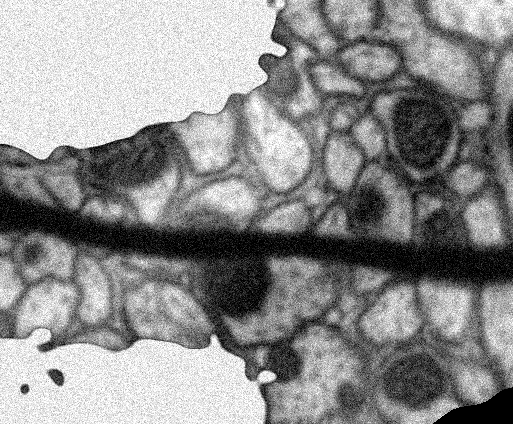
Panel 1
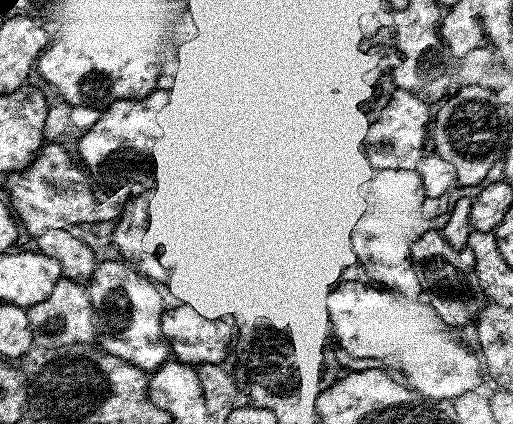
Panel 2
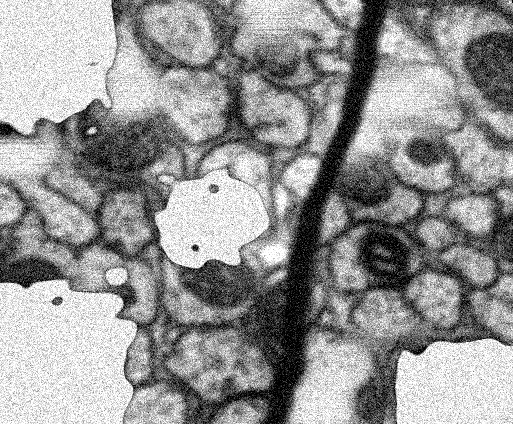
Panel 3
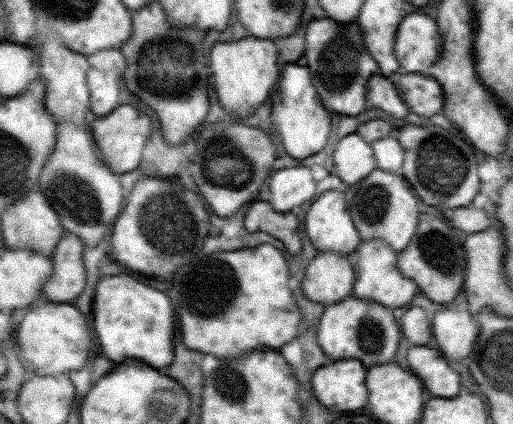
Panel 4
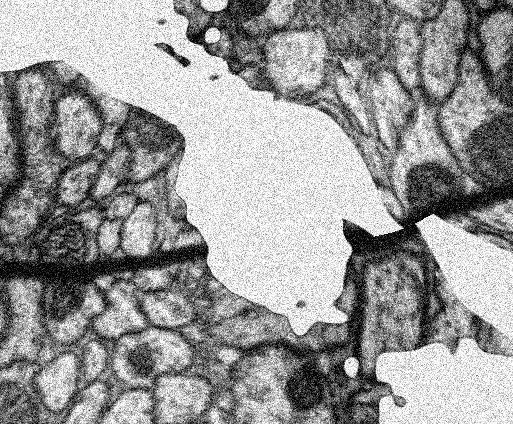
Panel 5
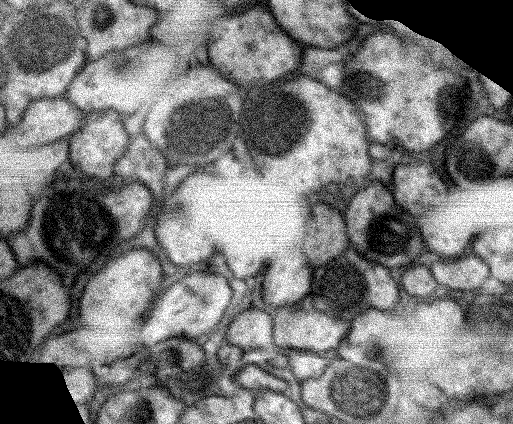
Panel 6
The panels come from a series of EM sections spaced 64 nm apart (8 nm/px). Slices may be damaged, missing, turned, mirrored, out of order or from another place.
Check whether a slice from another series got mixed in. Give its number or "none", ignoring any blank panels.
none

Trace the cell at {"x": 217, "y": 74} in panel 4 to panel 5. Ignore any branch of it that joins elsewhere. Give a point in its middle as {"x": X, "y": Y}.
{"x": 295, "y": 60}

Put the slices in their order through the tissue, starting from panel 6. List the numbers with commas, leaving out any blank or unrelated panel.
6, 3, 2, 1, 4, 5

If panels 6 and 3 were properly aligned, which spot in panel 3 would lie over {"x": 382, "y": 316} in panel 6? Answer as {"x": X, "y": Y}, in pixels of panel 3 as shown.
{"x": 417, "y": 182}

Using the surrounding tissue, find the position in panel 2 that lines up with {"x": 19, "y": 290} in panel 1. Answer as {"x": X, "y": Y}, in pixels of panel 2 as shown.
{"x": 18, "y": 314}

